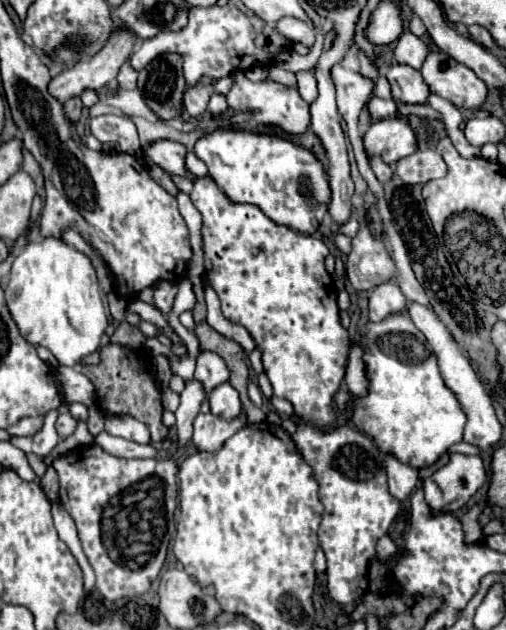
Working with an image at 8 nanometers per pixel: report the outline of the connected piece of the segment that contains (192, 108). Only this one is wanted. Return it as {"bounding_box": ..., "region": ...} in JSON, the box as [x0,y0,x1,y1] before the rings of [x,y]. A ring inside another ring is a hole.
{"bounding_box":[185,78,213,118],"region":[[[203,78],[197,86],[189,86],[185,92],[185,112],[191,118],[201,118],[207,110],[211,94],[213,94],[213,84],[209,78]]]}

